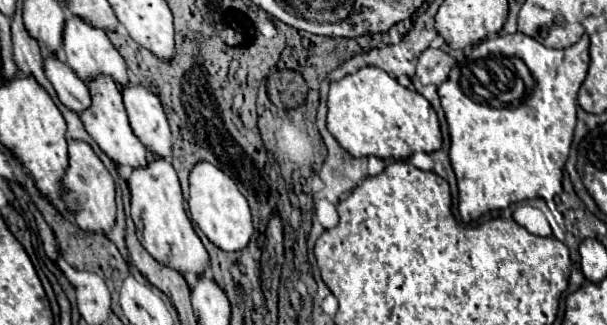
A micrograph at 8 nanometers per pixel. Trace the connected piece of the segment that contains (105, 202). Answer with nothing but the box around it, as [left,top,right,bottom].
[65,140,115,234]

